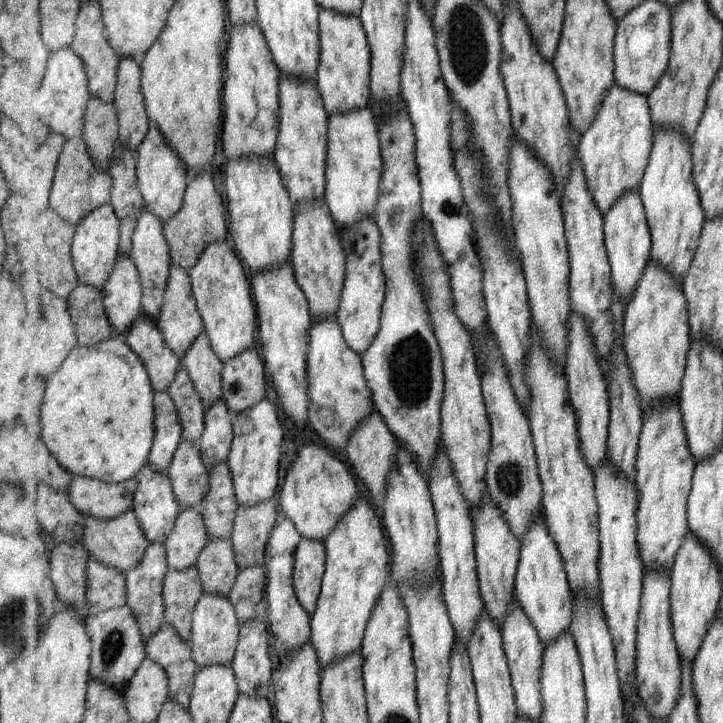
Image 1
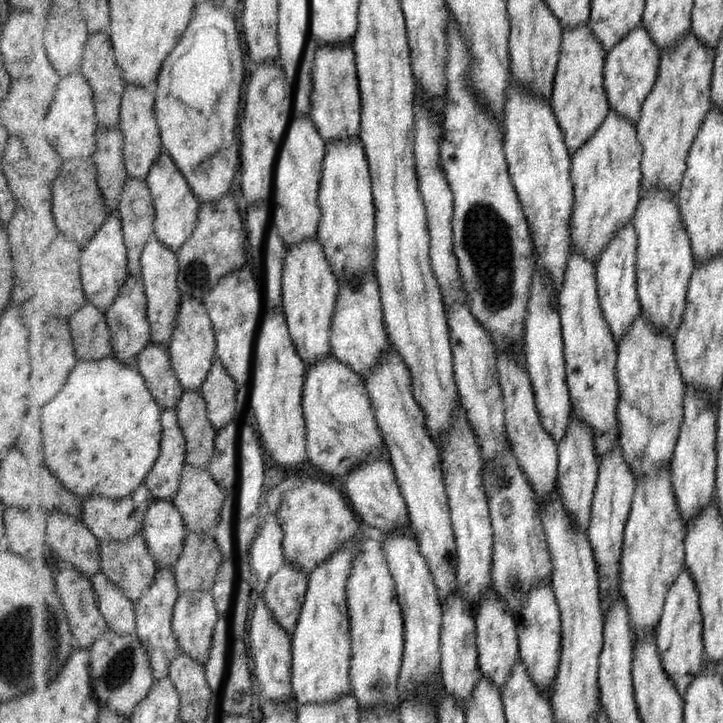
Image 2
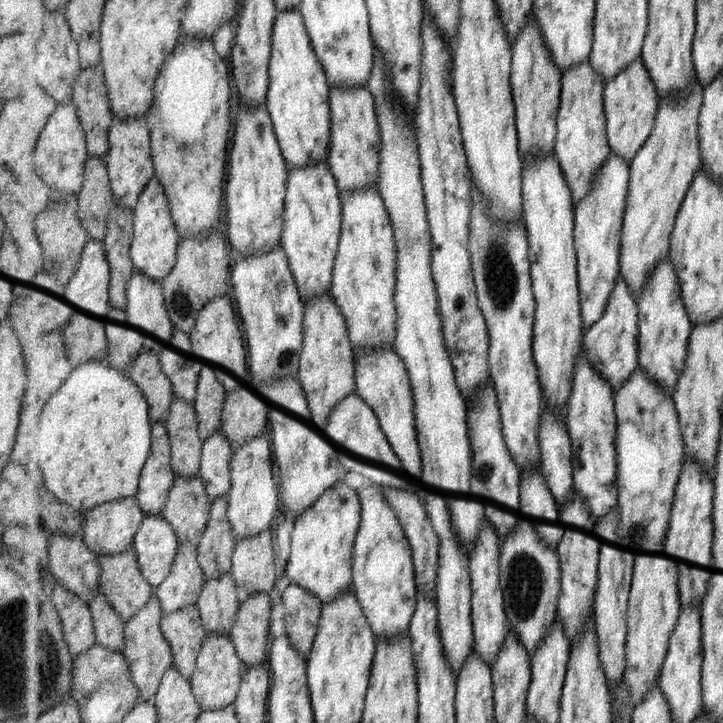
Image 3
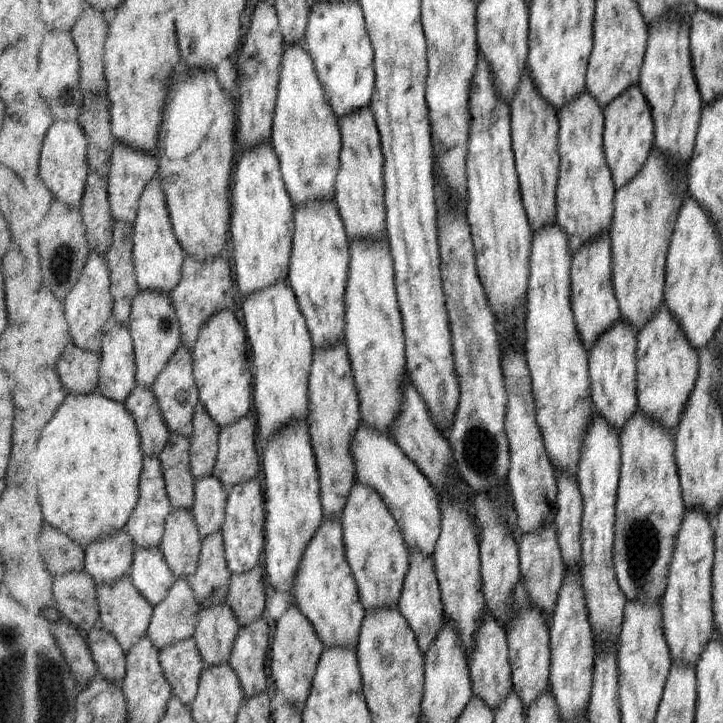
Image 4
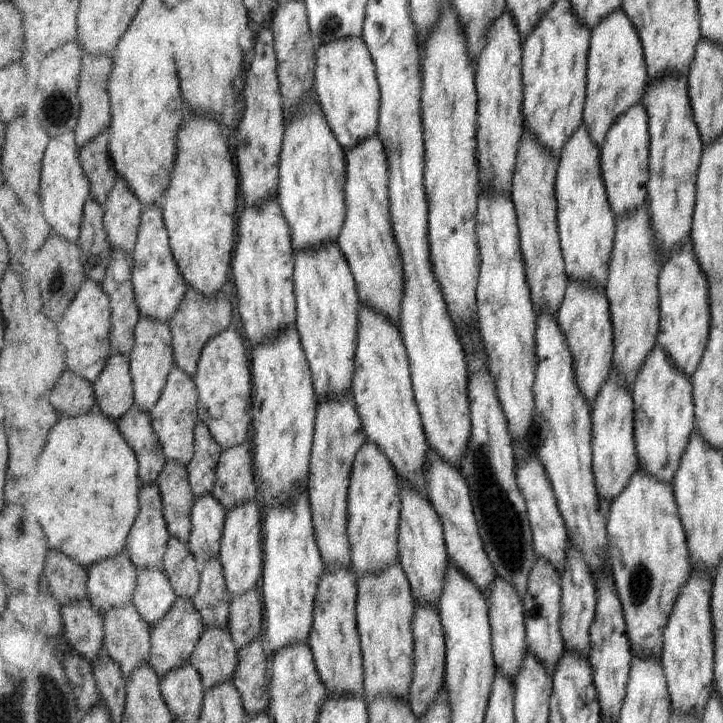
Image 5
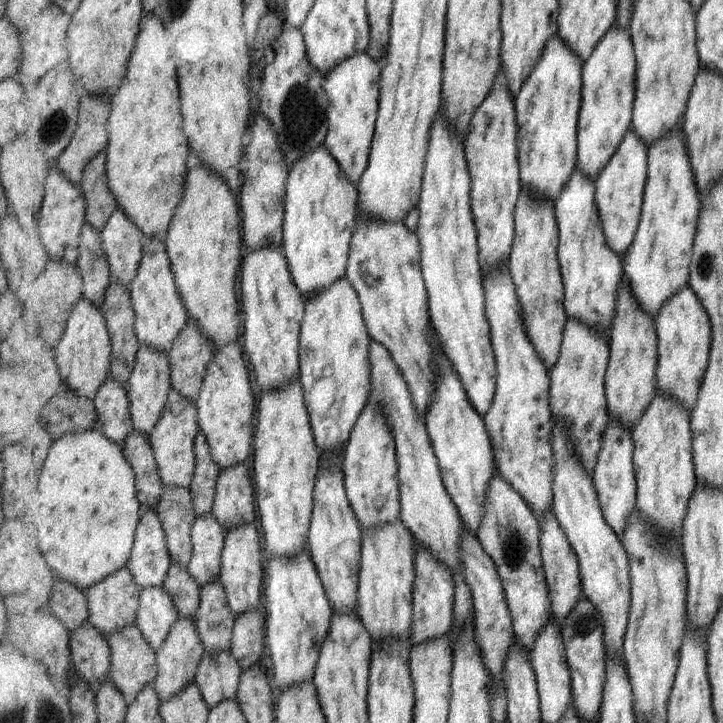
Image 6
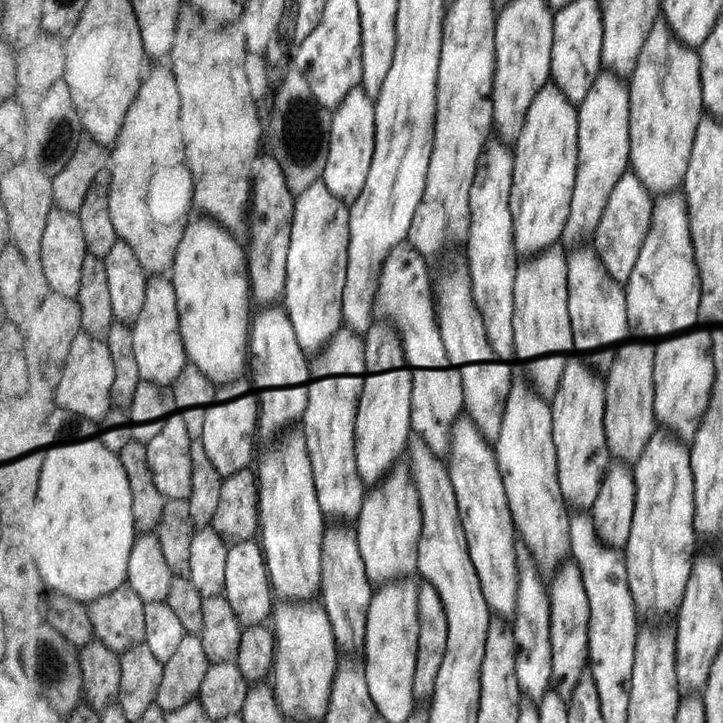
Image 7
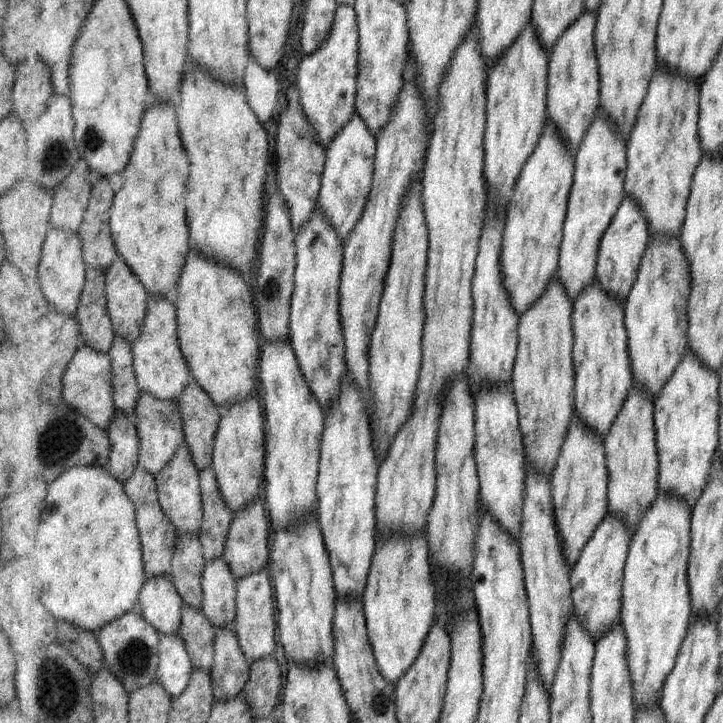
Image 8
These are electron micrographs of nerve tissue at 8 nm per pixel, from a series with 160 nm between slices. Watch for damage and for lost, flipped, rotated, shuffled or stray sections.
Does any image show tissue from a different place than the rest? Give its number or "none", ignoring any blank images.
none

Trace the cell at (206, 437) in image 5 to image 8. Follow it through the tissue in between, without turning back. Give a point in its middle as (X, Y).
(219, 517)

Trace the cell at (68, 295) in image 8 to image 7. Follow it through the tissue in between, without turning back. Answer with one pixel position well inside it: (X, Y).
(63, 247)

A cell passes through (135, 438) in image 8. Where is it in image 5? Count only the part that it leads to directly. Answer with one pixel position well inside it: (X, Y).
(115, 394)

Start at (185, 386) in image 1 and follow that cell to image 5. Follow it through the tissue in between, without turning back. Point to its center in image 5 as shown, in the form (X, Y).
(179, 497)

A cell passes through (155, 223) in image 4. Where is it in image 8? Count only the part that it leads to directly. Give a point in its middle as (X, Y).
(162, 371)

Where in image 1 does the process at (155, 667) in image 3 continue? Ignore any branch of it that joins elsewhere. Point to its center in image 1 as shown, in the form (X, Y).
(146, 584)

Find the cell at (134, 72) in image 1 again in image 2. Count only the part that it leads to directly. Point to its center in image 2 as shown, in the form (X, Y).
(144, 139)

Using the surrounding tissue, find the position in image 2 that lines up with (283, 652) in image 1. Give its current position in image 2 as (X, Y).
(267, 650)

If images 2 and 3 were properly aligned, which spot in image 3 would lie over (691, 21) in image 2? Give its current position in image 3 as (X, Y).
(695, 23)

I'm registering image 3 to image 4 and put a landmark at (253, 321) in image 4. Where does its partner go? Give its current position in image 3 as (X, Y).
(248, 333)

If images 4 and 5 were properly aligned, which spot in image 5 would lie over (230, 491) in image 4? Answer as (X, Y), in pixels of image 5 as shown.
(230, 491)

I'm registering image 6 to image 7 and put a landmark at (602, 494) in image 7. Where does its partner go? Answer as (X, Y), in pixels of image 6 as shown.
(604, 503)

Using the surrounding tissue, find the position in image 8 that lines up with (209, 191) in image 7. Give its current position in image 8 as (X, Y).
(208, 185)

